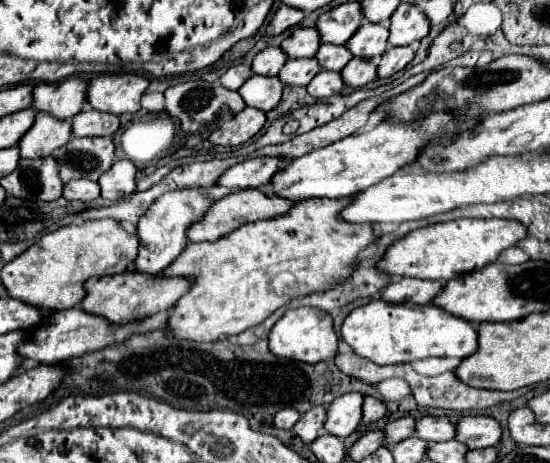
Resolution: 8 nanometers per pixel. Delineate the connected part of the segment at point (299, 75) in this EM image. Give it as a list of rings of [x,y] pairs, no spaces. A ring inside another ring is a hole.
[[[288,59],[286,65],[280,69],[278,79],[284,85],[302,85],[306,87],[308,81],[320,71],[318,61],[312,59]]]

